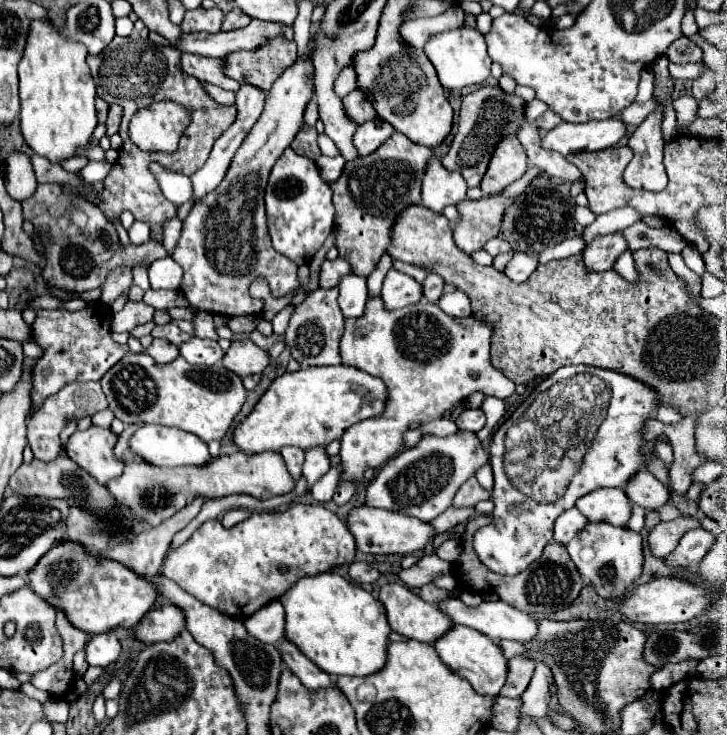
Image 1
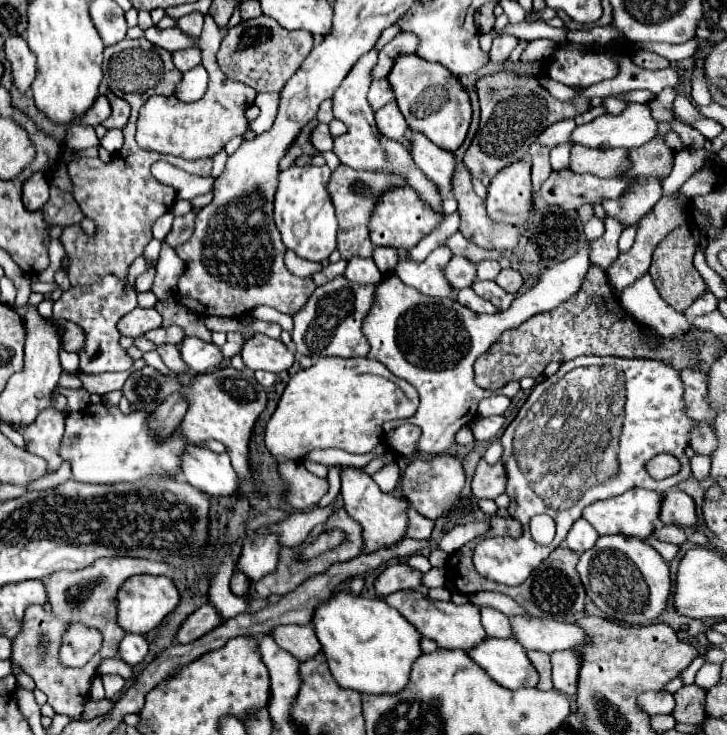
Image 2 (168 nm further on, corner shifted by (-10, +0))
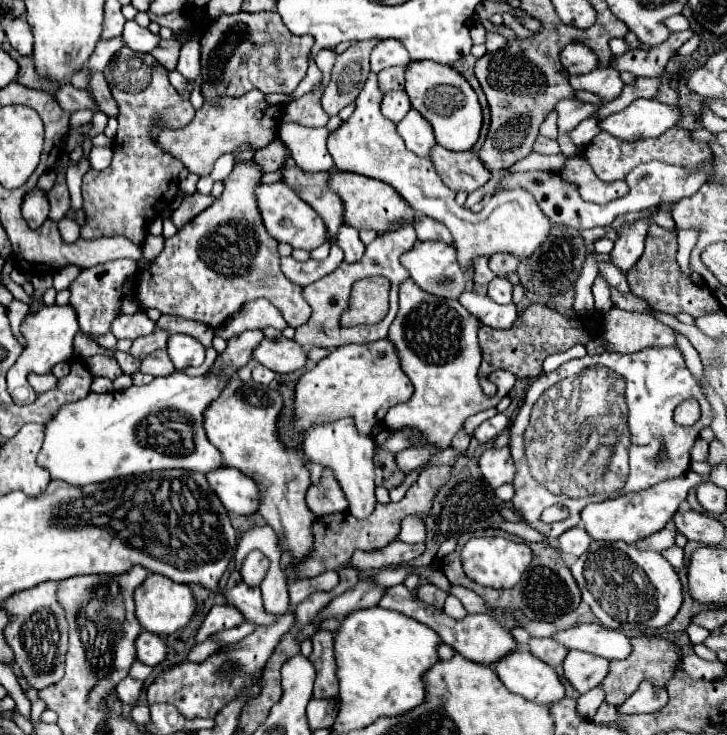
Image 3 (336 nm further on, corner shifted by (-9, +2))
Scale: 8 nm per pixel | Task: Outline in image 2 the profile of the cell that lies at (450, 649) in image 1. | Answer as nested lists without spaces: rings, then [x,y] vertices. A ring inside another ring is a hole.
[[[486,636],[482,644],[466,652],[486,674],[500,686],[508,690],[534,688],[538,682],[538,672],[524,654],[524,648],[514,638],[492,638]]]

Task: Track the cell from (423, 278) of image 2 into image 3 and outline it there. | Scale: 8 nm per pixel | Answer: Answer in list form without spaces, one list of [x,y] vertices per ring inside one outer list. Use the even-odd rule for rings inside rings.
[[[439,240],[417,242],[417,246],[413,246],[413,250],[405,252],[401,256],[401,264],[409,270],[413,282],[429,294],[435,294],[441,298],[459,298],[463,294],[463,290],[467,288],[465,272],[455,256],[455,244],[445,244]]]

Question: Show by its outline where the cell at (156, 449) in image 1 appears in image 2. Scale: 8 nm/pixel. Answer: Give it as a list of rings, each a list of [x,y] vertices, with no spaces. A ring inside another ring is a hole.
[[[188,444],[180,456],[182,478],[212,496],[230,496],[236,490],[238,476],[226,454],[216,454],[206,446]]]

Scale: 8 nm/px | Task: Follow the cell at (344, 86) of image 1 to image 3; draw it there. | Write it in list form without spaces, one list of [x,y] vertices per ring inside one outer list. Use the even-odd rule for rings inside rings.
[[[379,40],[371,52],[371,72],[379,74],[391,66],[405,66],[409,64],[409,54],[405,46],[397,40]]]

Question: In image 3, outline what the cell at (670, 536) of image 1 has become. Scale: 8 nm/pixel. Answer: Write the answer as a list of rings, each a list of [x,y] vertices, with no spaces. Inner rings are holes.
[[[659,530],[657,534],[651,534],[649,538],[643,538],[639,542],[635,542],[635,546],[639,550],[655,550],[655,552],[663,552],[665,548],[671,548],[675,544],[675,532],[671,530]]]

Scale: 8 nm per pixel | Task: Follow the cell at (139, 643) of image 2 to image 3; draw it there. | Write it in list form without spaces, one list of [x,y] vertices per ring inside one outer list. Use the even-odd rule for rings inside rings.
[[[141,632],[137,638],[137,658],[147,666],[157,666],[167,658],[167,644],[163,636],[153,632]]]

